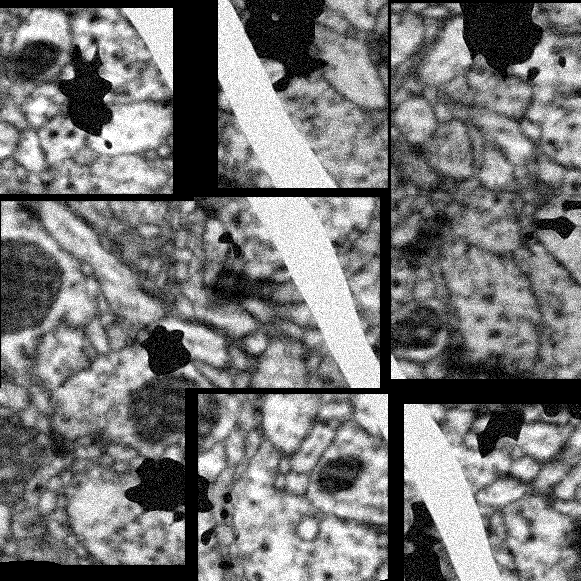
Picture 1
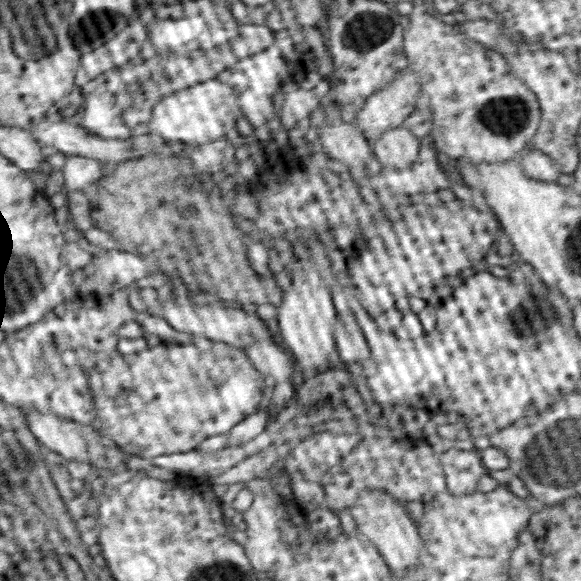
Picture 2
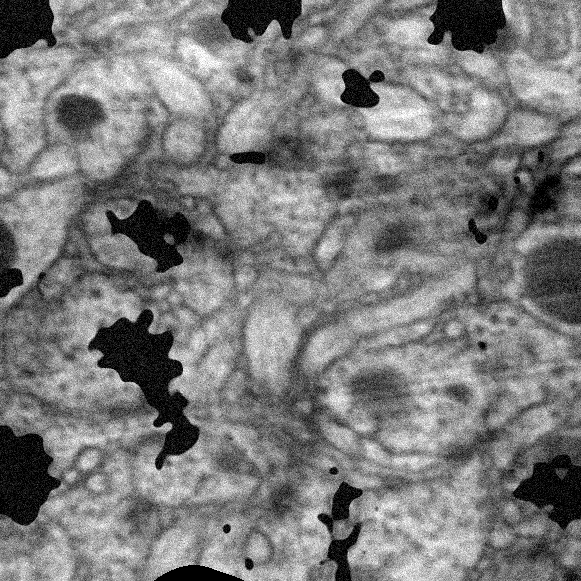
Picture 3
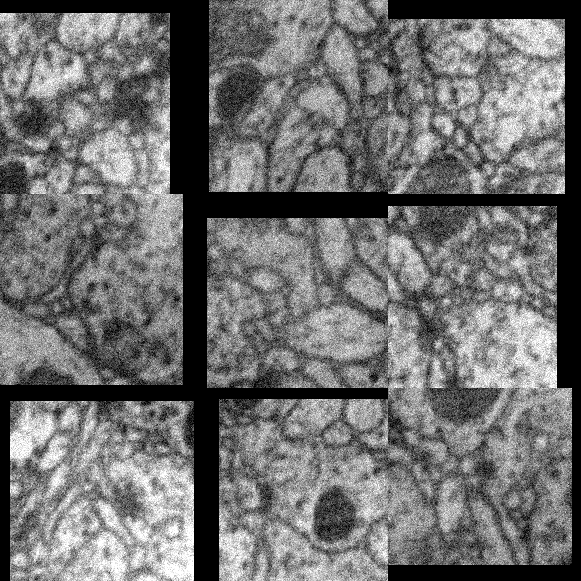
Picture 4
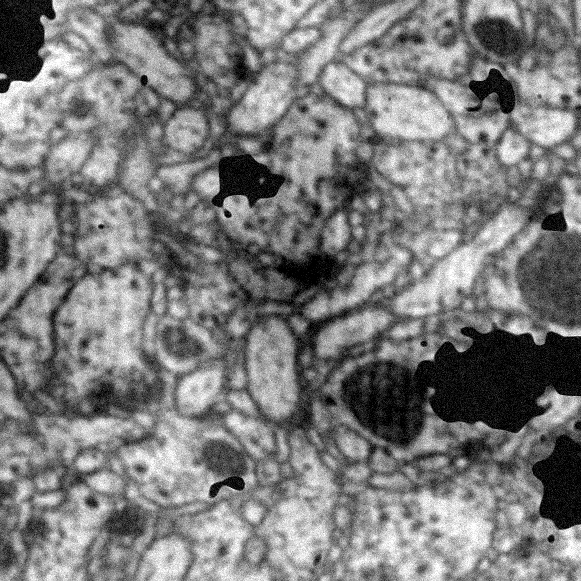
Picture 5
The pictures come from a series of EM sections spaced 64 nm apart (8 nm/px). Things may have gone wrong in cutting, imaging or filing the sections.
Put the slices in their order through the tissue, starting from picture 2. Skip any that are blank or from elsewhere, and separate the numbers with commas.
2, 4, 3, 5, 1

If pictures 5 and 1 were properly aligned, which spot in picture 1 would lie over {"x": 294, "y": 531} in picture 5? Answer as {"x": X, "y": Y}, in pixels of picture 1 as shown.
{"x": 270, "y": 548}

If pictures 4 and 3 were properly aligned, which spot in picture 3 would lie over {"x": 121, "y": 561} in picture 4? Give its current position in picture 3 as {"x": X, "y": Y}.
{"x": 226, "y": 498}

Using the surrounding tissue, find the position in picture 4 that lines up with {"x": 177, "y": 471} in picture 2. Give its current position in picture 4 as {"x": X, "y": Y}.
{"x": 446, "y": 383}

